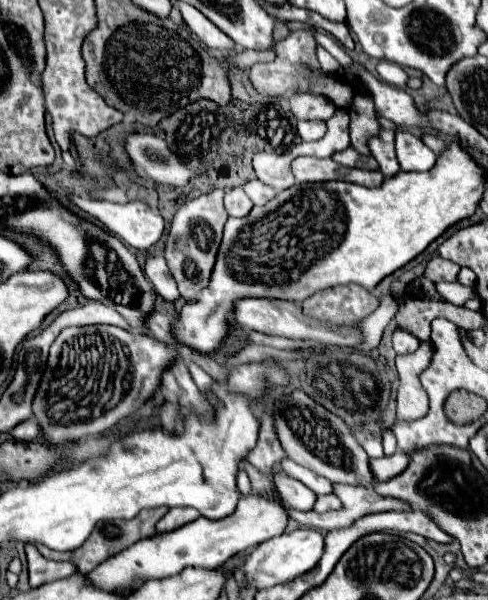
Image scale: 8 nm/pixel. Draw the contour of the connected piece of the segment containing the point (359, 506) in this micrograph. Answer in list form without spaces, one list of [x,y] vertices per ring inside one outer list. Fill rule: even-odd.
[[[340,485],[340,493],[344,493],[344,499],[342,499],[344,505],[338,511],[330,511],[330,513],[308,511],[308,513],[302,513],[302,511],[292,511],[288,507],[288,515],[304,527],[312,527],[312,529],[320,529],[320,531],[322,529],[332,531],[332,529],[348,527],[350,523],[354,523],[362,515],[380,513],[380,511],[410,511],[412,509],[412,507],[408,507],[408,503],[404,503],[400,499],[378,495],[372,487],[366,489],[366,487]]]

